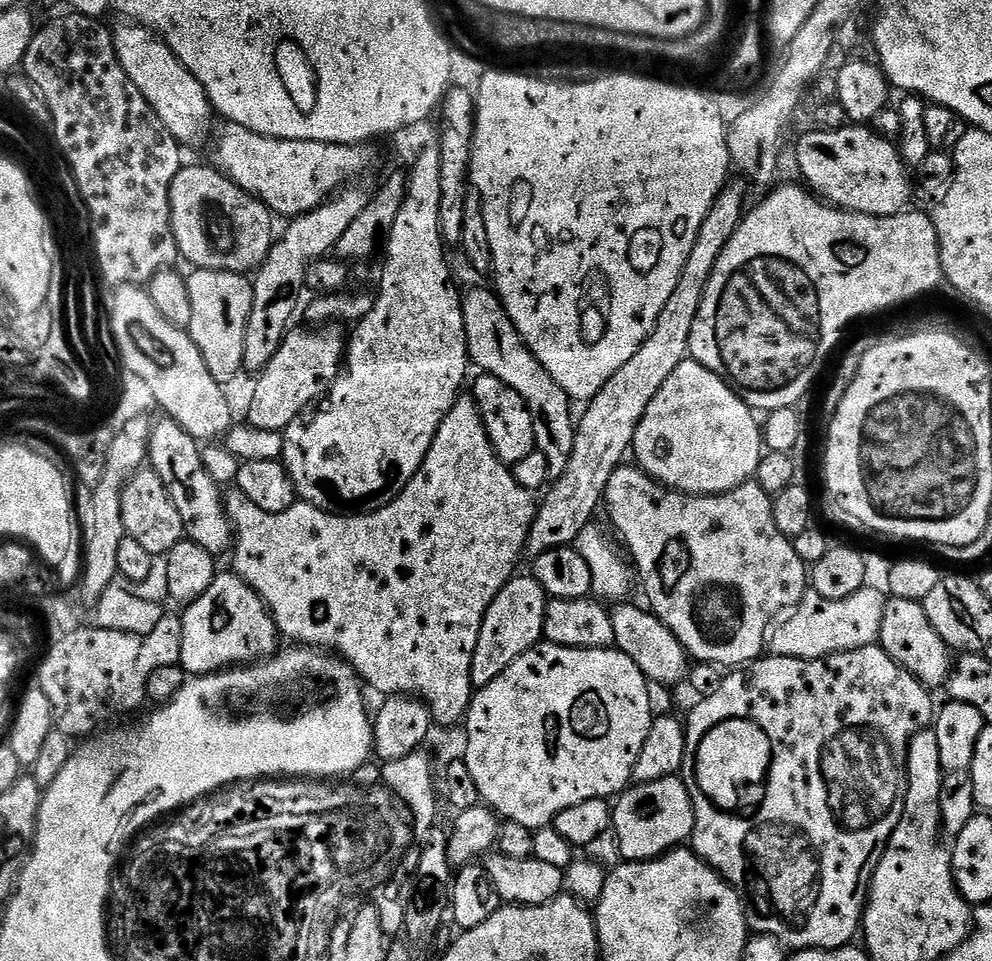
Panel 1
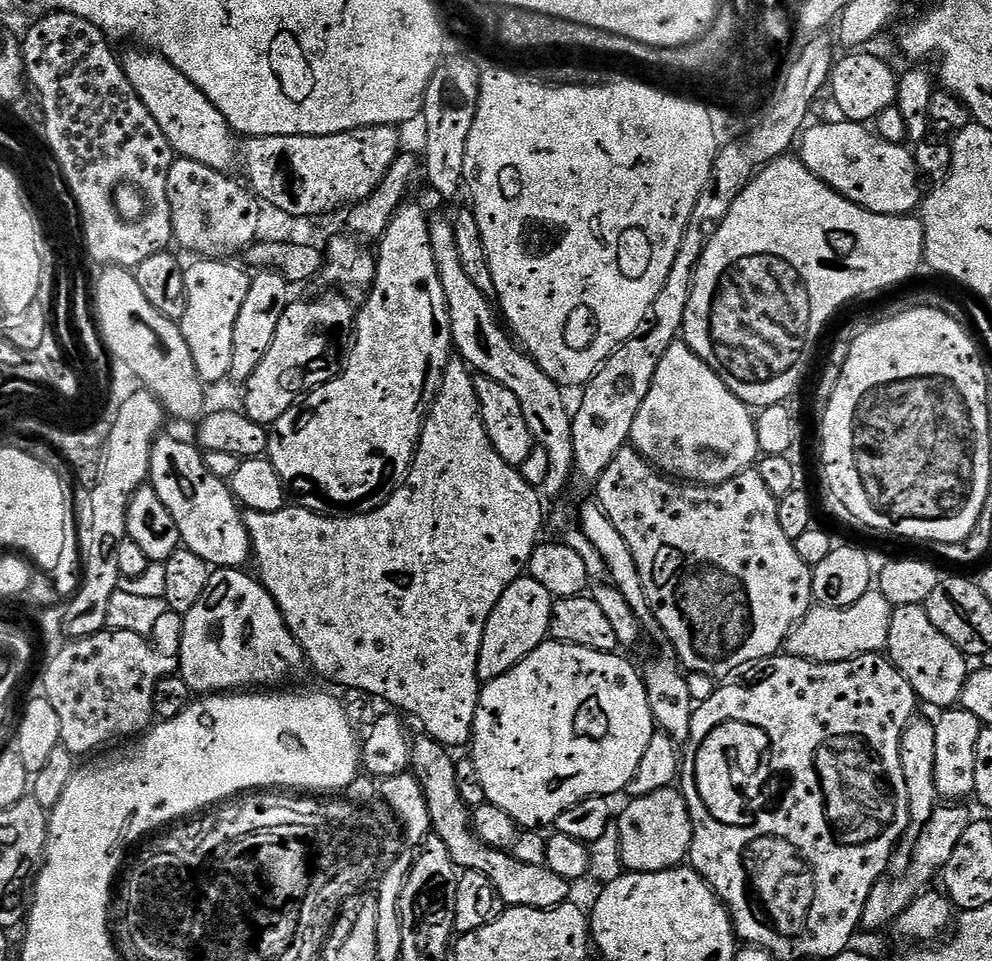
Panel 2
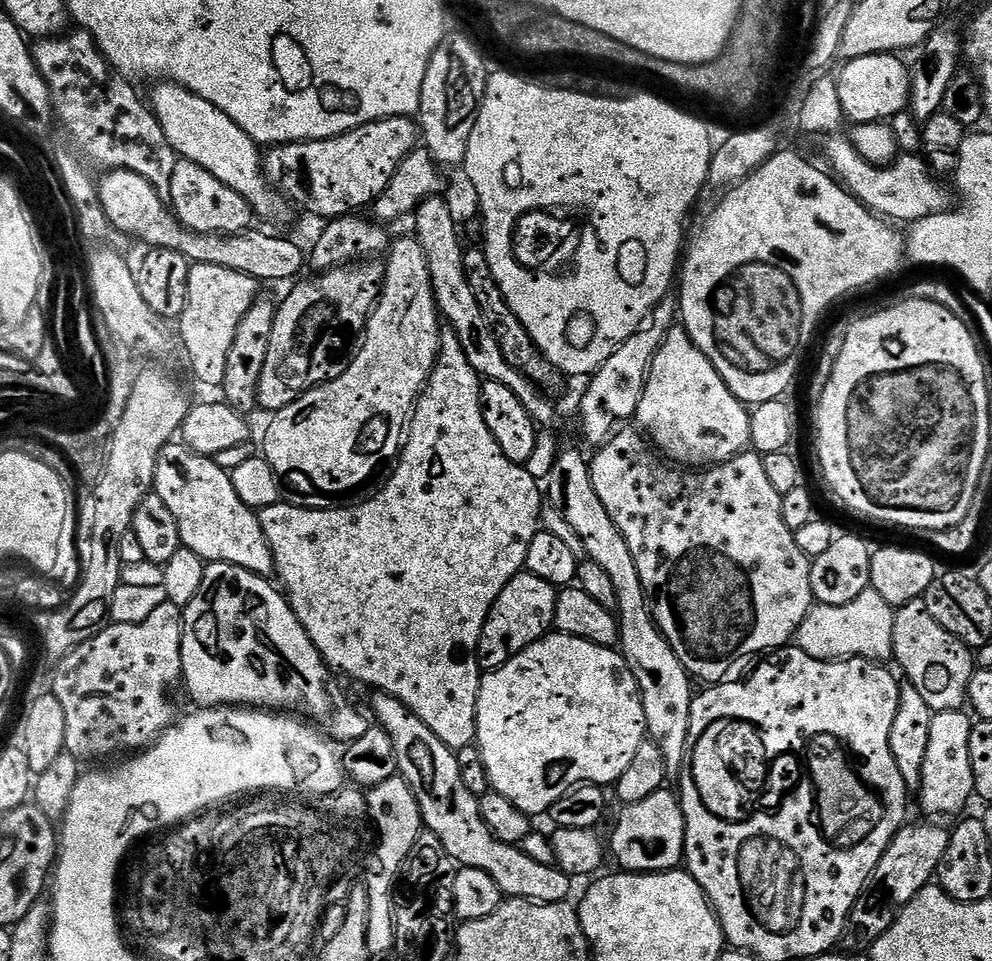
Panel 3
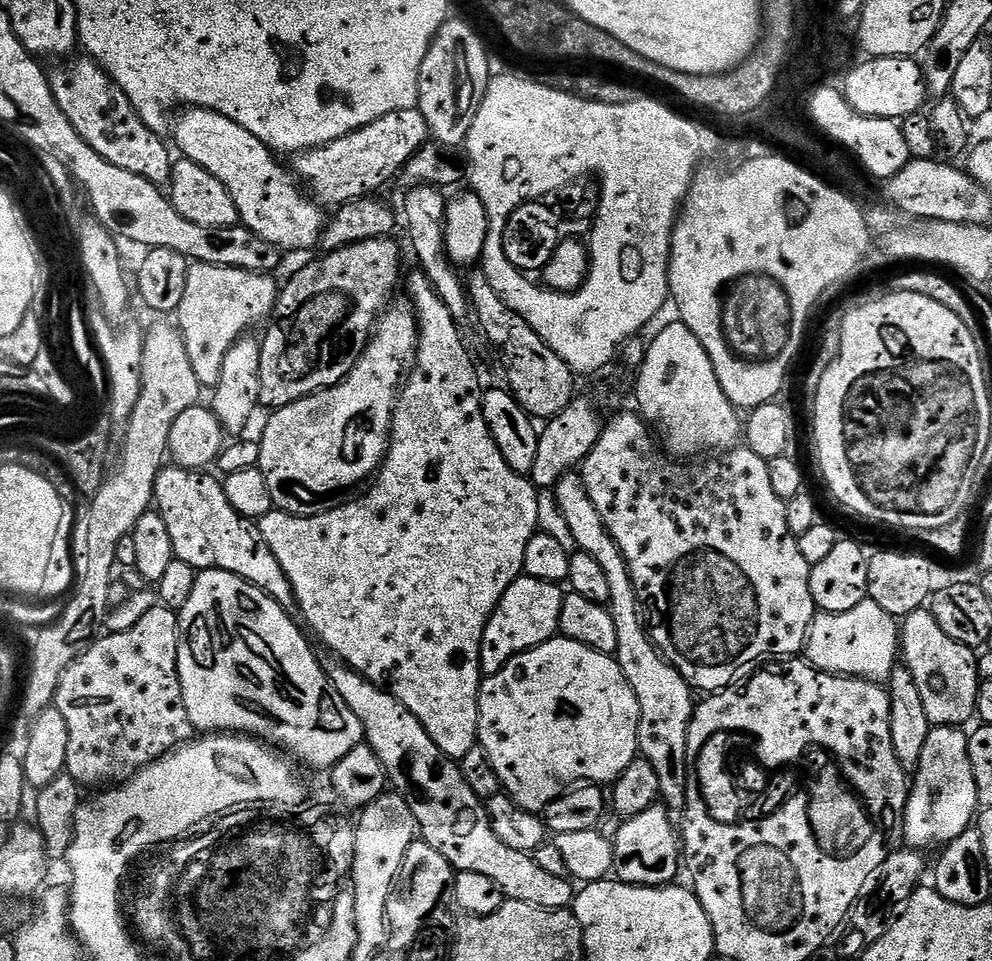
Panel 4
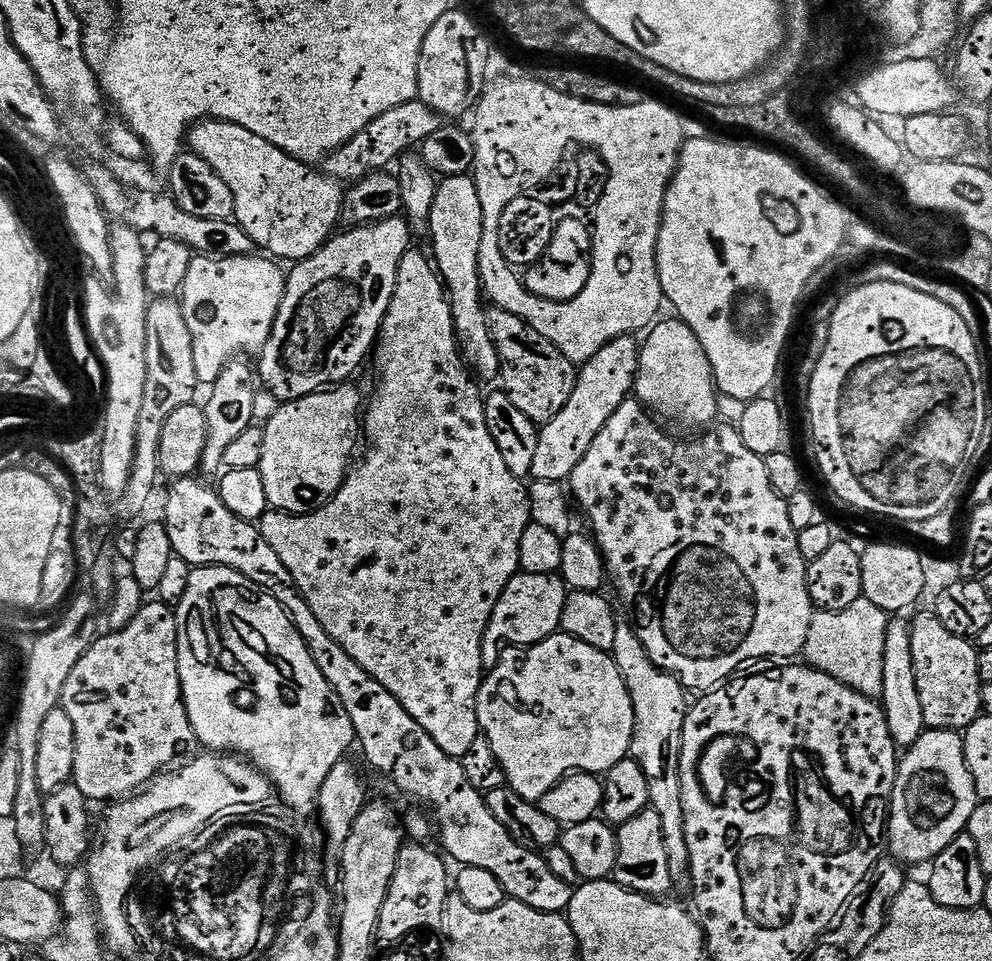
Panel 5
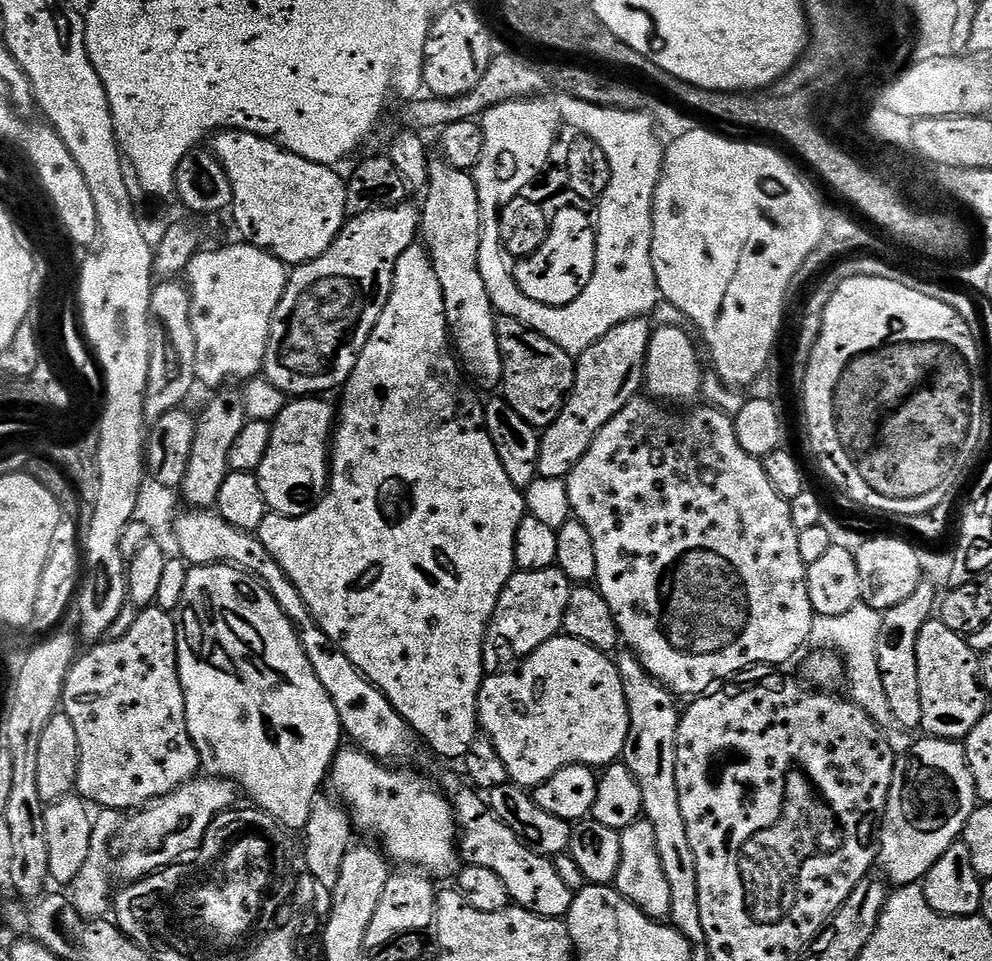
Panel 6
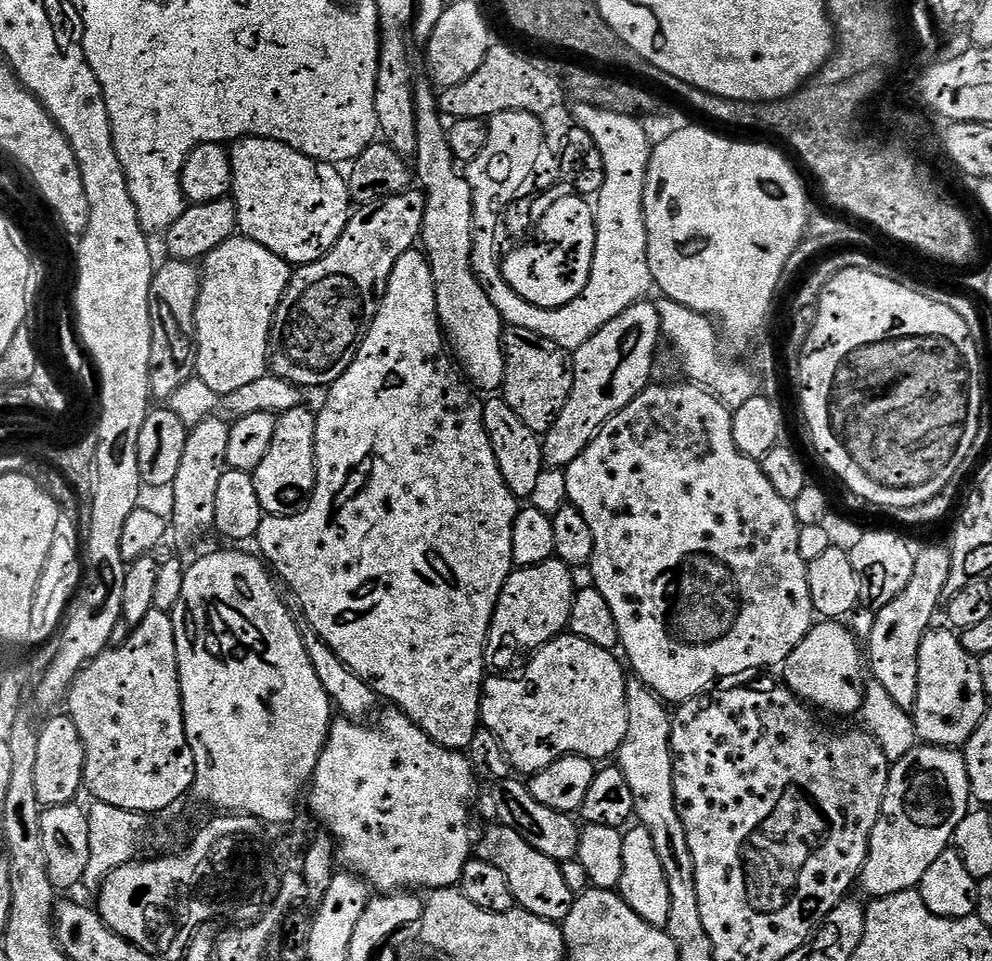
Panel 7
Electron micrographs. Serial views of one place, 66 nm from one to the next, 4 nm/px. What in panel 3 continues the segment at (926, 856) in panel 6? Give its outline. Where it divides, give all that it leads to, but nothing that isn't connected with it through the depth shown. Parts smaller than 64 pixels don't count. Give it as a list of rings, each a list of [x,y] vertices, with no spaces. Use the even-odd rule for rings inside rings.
[[[964,710],[938,712],[932,717],[930,746],[926,748],[926,762],[922,764],[922,782],[918,792],[921,806],[932,815],[929,817],[952,816],[967,806],[968,799],[973,799],[976,786],[970,762],[970,734],[973,727],[973,717]]]

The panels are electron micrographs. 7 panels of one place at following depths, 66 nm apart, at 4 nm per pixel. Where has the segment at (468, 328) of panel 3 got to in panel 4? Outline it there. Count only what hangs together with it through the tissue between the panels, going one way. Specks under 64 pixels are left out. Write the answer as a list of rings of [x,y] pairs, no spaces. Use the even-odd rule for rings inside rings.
[[[418,184],[407,189],[408,193],[404,196],[404,216],[402,212],[402,224],[408,227],[408,240],[412,243],[412,252],[416,255],[419,271],[425,272],[430,278],[432,288],[442,298],[442,302],[446,302],[446,310],[450,310],[450,314],[458,322],[464,322],[470,316],[470,301],[468,298],[468,290],[462,276],[459,276],[457,265],[453,264],[448,251],[446,250],[446,238],[444,237],[444,219],[446,218],[446,196],[439,188],[435,188],[432,184]]]

